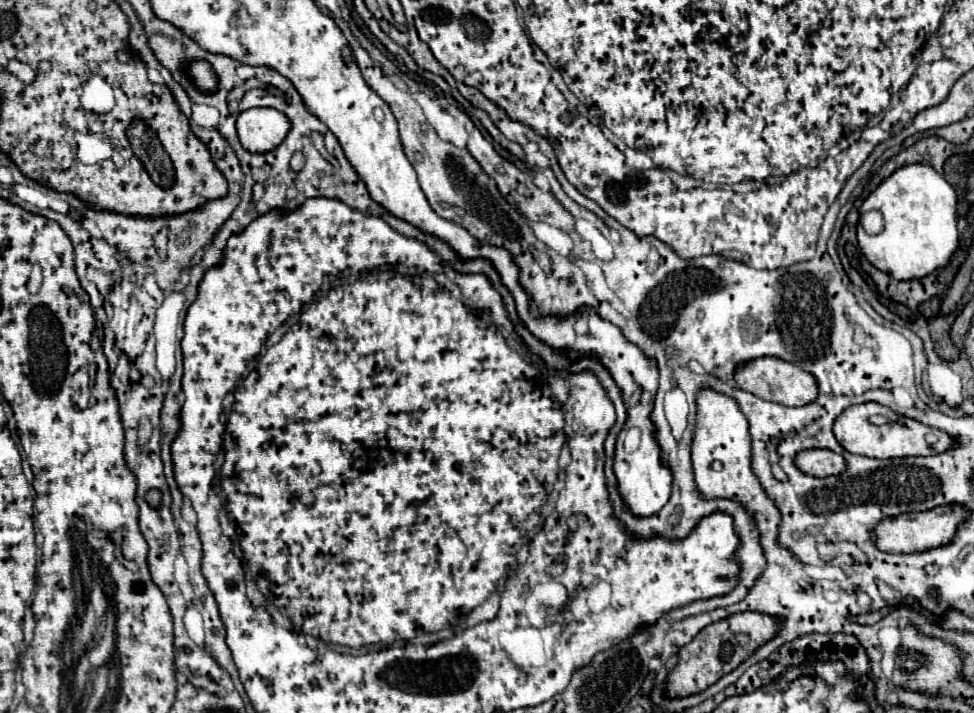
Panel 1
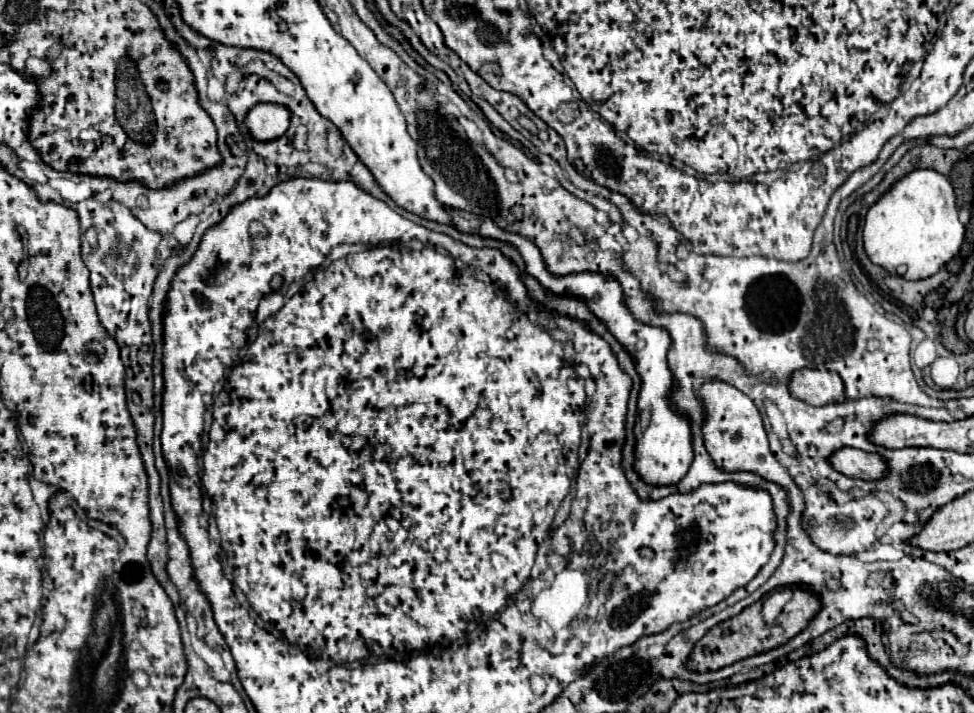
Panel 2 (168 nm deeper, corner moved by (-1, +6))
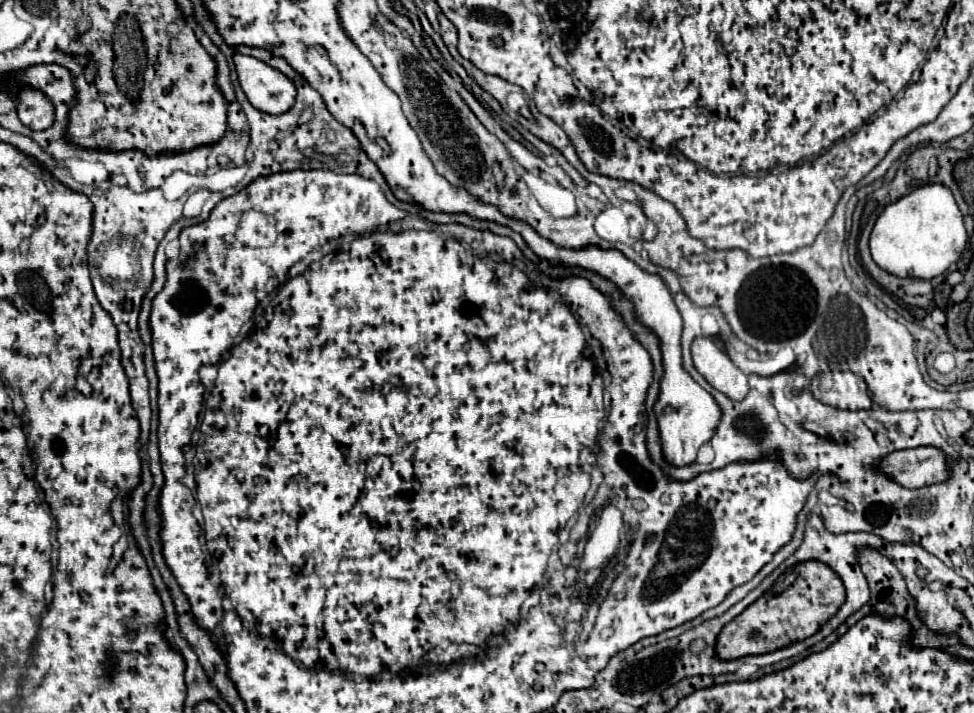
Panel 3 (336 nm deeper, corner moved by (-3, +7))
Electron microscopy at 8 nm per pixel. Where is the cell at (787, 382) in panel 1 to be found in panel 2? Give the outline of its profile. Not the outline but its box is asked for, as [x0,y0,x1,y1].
[789,370,845,406]

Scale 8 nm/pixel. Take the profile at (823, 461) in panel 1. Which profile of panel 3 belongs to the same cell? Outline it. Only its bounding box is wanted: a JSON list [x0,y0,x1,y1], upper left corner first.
[877,447,949,489]

